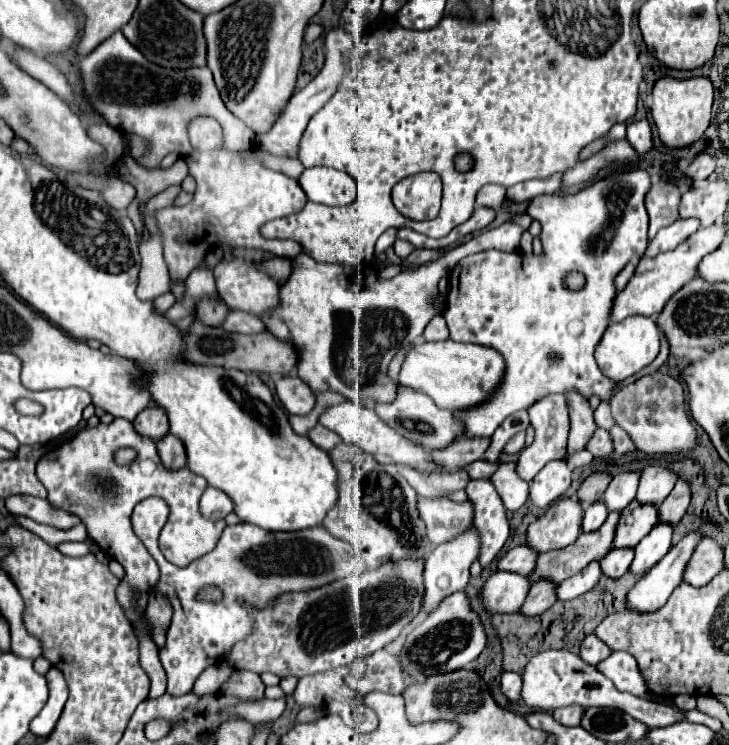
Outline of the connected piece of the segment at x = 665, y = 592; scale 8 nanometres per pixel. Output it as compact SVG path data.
M690 531L680 543L676 543L662 559L652 567L646 575L638 579L638 583L628 593L628 609L650 613L660 609L670 593L682 583L684 569L688 565L688 559L692 557L696 545L704 539L700 531Z

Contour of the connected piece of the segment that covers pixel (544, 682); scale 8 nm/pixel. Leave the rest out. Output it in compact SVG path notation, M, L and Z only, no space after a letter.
M566 649L544 651L544 653L532 657L528 667L522 673L522 679L524 679L524 687L522 687L520 703L530 707L530 709L536 709L536 711L552 711L552 709L566 707L566 705L616 707L616 709L632 715L640 723L648 725L650 729L682 721L680 715L676 715L676 711L672 711L668 705L618 691L594 665L582 661L580 655L574 655Z

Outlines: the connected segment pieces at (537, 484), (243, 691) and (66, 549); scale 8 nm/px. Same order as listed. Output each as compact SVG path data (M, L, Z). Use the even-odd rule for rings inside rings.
M562 459L544 465L542 471L532 479L530 501L536 507L546 509L552 501L560 499L566 493L566 489L570 487L570 481L572 481L572 471Z
M234 671L232 679L220 687L226 695L240 697L264 697L264 683L258 673L252 671Z
M70 541L68 543L60 543L58 545L58 551L64 553L64 555L72 555L72 557L80 557L84 553L90 553L90 549L88 549L88 545L85 542Z

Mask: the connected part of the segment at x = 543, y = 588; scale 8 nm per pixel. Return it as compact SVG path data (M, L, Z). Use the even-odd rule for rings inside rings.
M538 579L530 593L528 593L528 599L524 601L524 607L520 609L520 613L524 615L540 615L544 613L548 607L552 607L556 603L556 589L558 585L550 579Z

